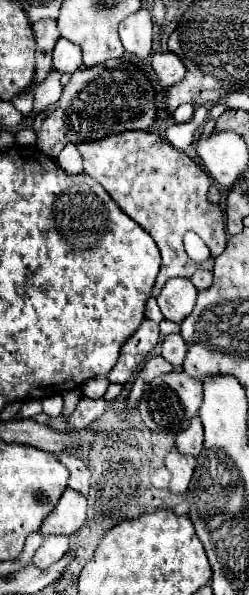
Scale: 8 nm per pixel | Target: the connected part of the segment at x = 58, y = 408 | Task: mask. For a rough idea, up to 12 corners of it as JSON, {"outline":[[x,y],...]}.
{"outline":[[62,396],[44,398],[42,406],[48,416],[60,416]]}

